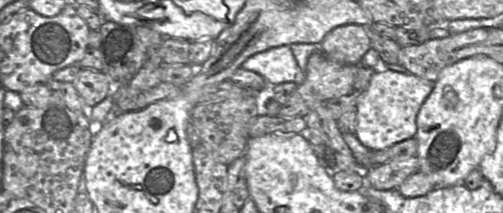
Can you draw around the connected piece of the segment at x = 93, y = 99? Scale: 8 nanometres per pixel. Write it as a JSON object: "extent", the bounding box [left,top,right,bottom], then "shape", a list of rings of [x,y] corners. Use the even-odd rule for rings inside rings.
{"extent":[73,68,110,107],"shape":[[[81,68],[73,85],[84,106],[94,107],[103,101],[110,90],[110,80],[102,71]]]}

